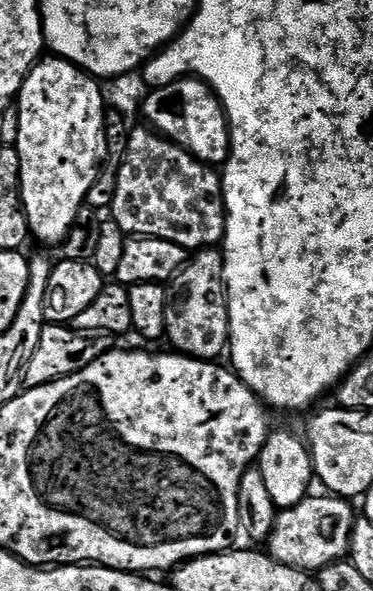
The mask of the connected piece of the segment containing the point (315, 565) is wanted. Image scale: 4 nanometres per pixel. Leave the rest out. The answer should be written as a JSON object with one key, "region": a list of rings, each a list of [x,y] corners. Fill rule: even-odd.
{"region":[[[307,496],[299,504],[284,507],[278,513],[273,531],[267,539],[267,553],[279,564],[320,572],[325,566],[340,562],[349,554],[355,513],[353,514],[354,503],[348,498],[313,497]]]}

